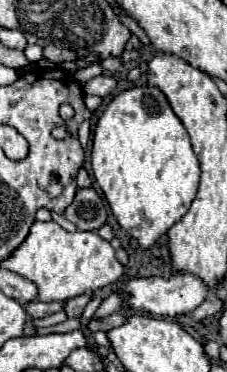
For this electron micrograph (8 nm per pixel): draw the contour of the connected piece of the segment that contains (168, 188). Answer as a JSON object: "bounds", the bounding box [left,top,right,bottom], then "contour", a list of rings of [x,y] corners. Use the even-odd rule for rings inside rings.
{"bounds":[92,86,200,248],"contour":[[[136,86],[114,96],[104,108],[92,138],[92,172],[102,188],[110,210],[120,228],[138,240],[140,248],[152,248],[188,210],[196,198],[200,166],[190,146],[190,138],[178,116],[172,112],[166,96],[148,86]]]}

